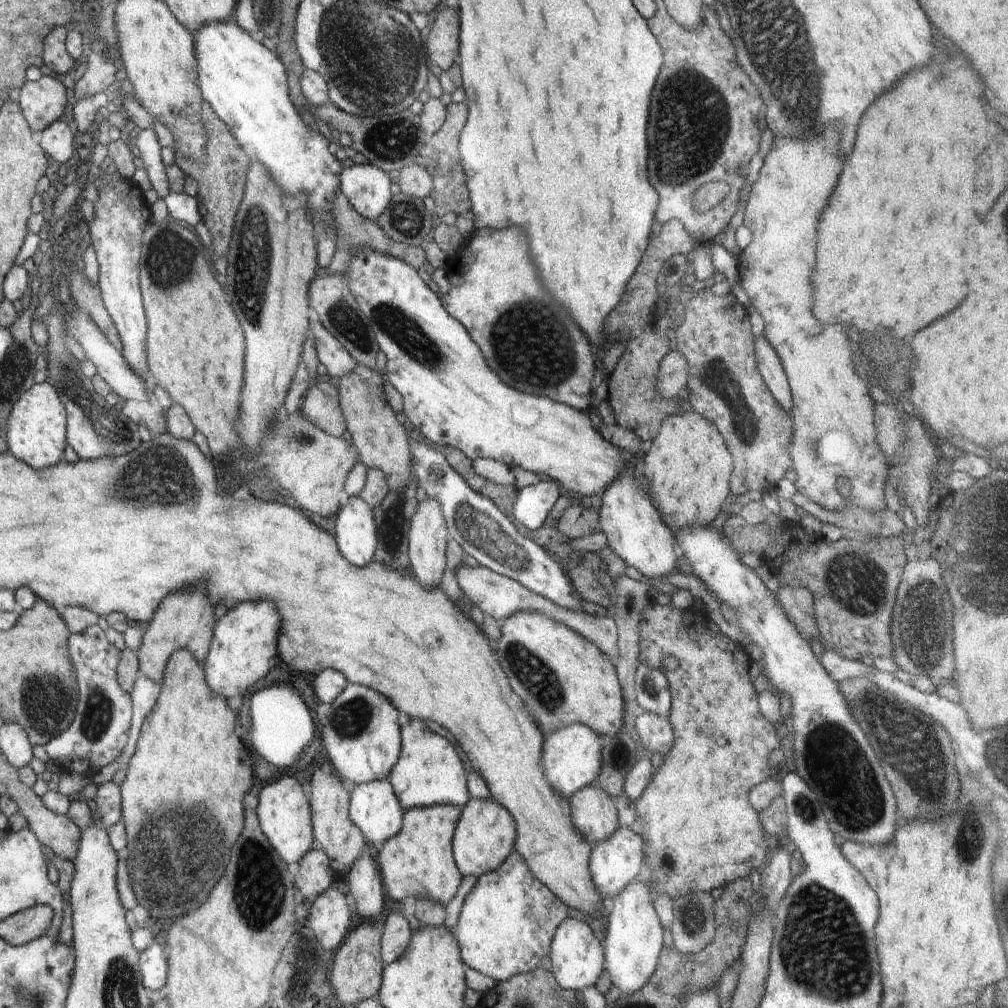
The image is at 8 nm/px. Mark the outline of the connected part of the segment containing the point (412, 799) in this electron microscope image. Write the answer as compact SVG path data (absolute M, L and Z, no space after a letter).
M420 719L409 720L400 727L400 758L394 764L388 778L400 806L410 808L428 808L438 804L454 804L463 806L470 798L467 789L467 771L452 743L446 737L432 732Z

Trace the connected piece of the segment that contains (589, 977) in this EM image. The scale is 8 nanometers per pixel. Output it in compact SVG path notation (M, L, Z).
M568 917L560 923L554 933L550 947L550 960L552 961L551 972L556 982L563 989L574 992L594 986L600 974L604 972L606 962L604 950L588 922Z

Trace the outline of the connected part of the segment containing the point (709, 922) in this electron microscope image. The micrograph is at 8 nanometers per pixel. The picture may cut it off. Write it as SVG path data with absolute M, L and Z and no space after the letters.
M710 893L680 895L674 900L672 938L684 956L700 954L715 937L715 899Z

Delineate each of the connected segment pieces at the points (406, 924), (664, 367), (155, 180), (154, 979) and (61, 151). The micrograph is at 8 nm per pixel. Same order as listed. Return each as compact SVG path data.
M399 911L389 914L385 923L381 936L381 957L384 962L390 964L398 960L408 948L412 929L410 921Z
M674 348L660 362L656 374L656 392L660 398L677 399L684 395L688 384L688 362Z
M154 128L141 129L132 146L138 148L152 189L163 198L170 191L166 170L161 159L161 147Z
M162 940L139 954L139 972L143 986L149 990L164 990L167 978L167 950Z
M64 120L53 123L42 134L38 134L40 145L44 152L52 156L53 161L65 165L67 161L76 159L76 147L73 144L73 134Z

